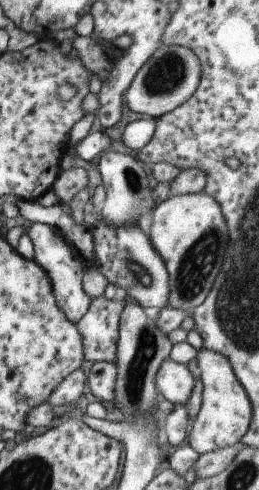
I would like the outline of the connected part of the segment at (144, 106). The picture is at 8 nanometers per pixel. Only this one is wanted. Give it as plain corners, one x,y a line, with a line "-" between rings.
163,45
136,73
123,100
126,101
128,109
136,114
162,116
180,104
184,104
196,92
200,74
200,60
190,48
180,45

